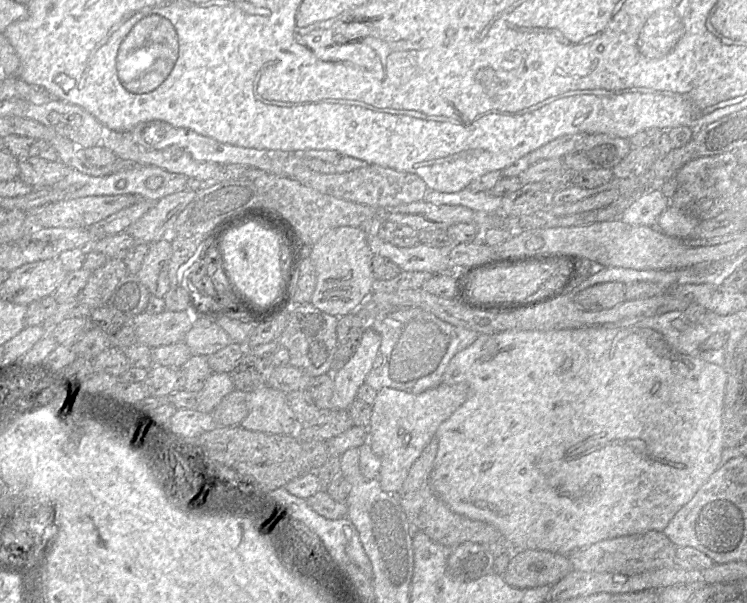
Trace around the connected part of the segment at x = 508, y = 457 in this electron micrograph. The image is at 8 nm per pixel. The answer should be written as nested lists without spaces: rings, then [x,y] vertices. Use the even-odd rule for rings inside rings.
[[[639,325],[628,327],[594,326],[576,329],[562,329],[549,331],[504,331],[496,334],[479,334],[478,338],[467,348],[459,351],[450,360],[442,376],[442,383],[455,385],[466,383],[469,392],[465,402],[454,411],[437,429],[435,437],[438,440],[438,451],[430,474],[430,485],[433,492],[454,512],[472,520],[491,524],[500,531],[504,539],[508,540],[518,551],[545,550],[562,555],[569,555],[573,550],[590,546],[605,539],[620,536],[643,534],[649,531],[663,532],[675,514],[695,496],[698,490],[710,479],[711,475],[722,465],[723,443],[723,411],[728,372],[724,366],[707,362],[699,357],[683,354],[675,350],[664,336],[650,328]]]

